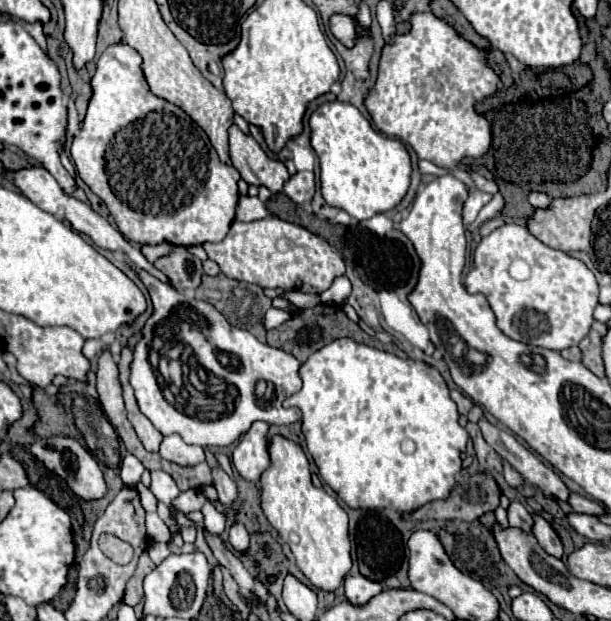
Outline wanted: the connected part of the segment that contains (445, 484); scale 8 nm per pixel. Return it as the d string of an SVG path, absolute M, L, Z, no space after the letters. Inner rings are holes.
M336 339L332 343L328 343L326 347L318 349L316 353L312 353L308 357L306 363L302 363L300 367L300 377L304 381L302 389L288 397L284 401L284 407L298 407L302 411L302 433L306 437L306 445L310 455L314 457L314 463L322 475L322 479L338 493L340 499L346 501L348 507L362 507L362 509L378 509L378 507L392 507L400 513L412 513L414 509L418 509L420 505L434 501L434 499L444 499L448 497L450 489L454 487L454 475L462 469L462 459L460 459L460 449L466 449L466 441L468 441L468 433L466 429L458 423L458 411L456 411L456 403L450 399L448 393L448 385L442 379L442 375L438 373L436 367L430 367L422 361L414 361L414 359L400 359L392 353L368 347L364 343L356 343L352 339ZM404 441L412 441L414 443L414 451L406 453L402 449Z

